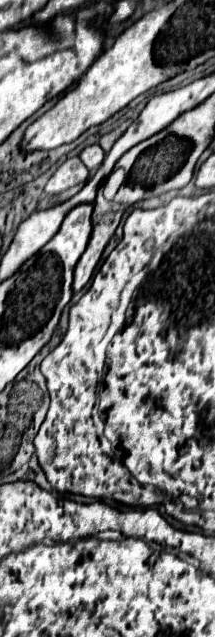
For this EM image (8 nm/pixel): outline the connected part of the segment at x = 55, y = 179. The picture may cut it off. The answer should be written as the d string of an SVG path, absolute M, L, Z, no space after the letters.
M70 157L66 159L58 169L56 173L50 177L50 181L46 183L46 193L48 195L58 195L66 189L70 189L72 185L88 179L90 171L86 169L86 165L80 161L80 157Z

